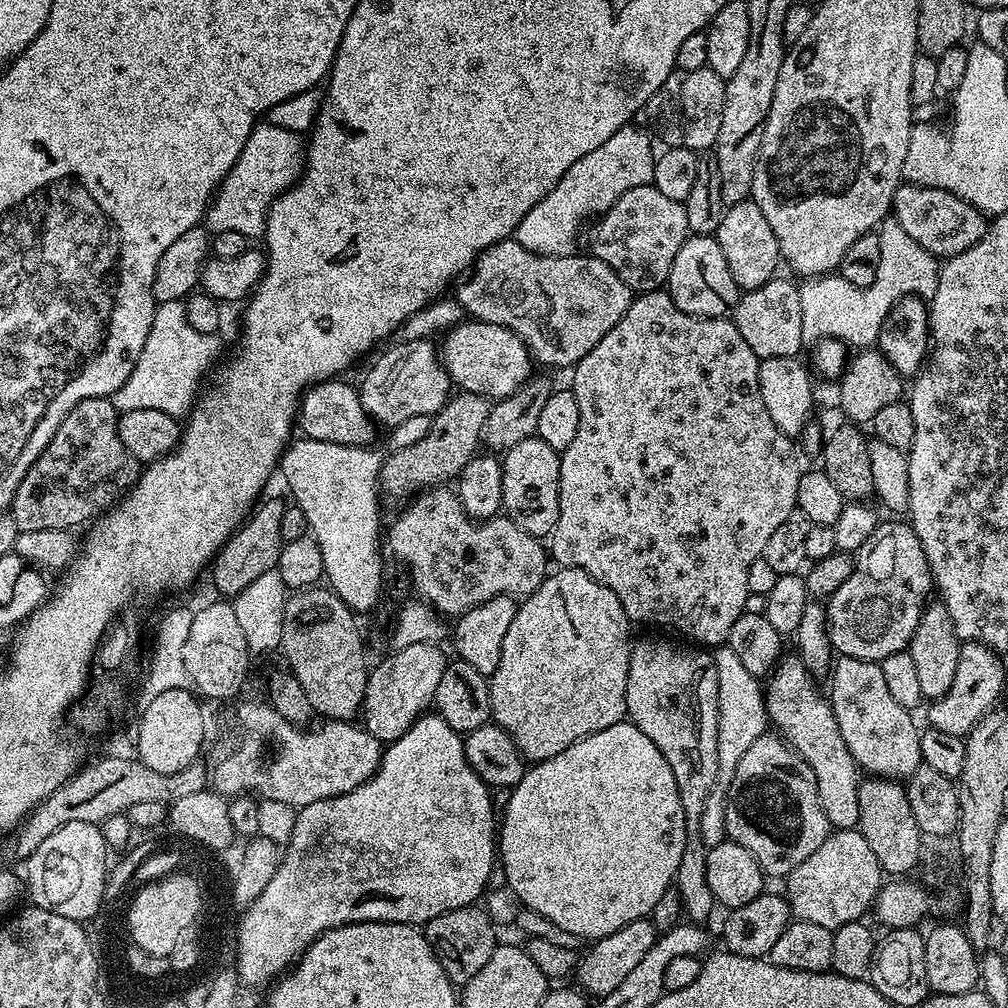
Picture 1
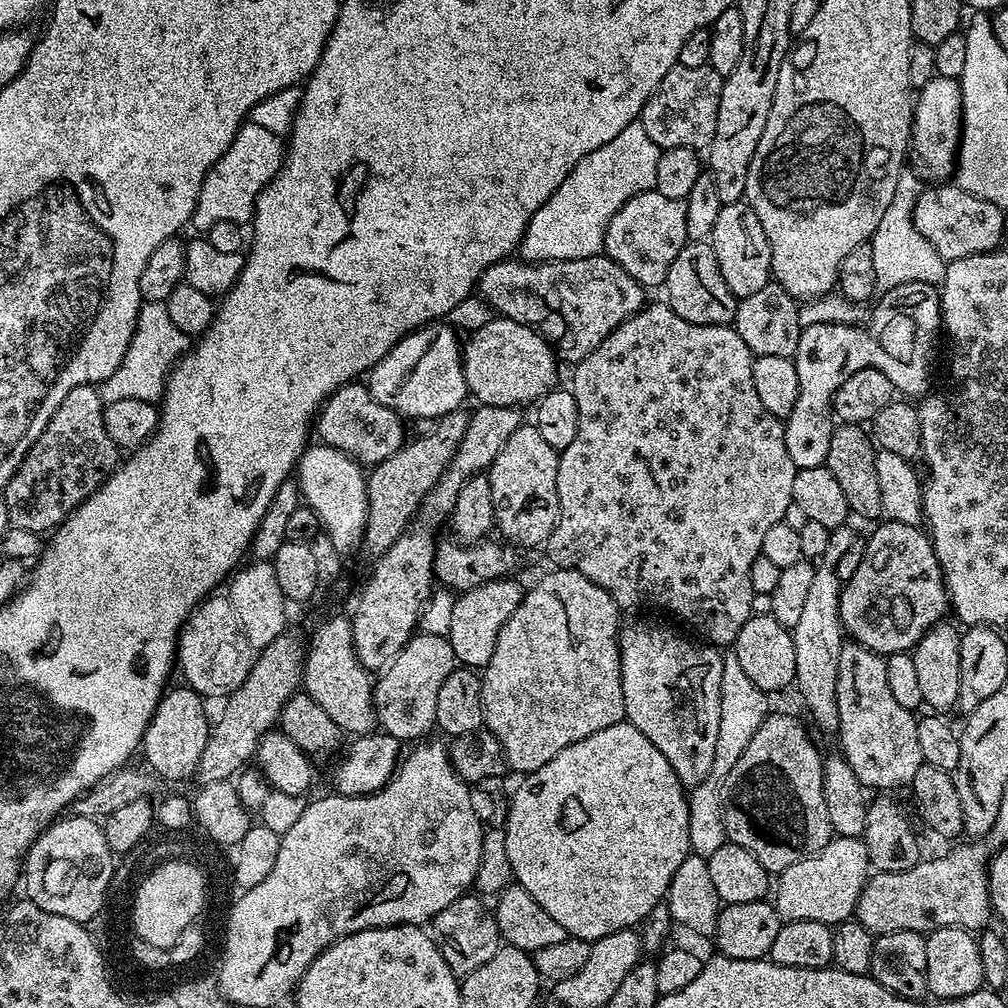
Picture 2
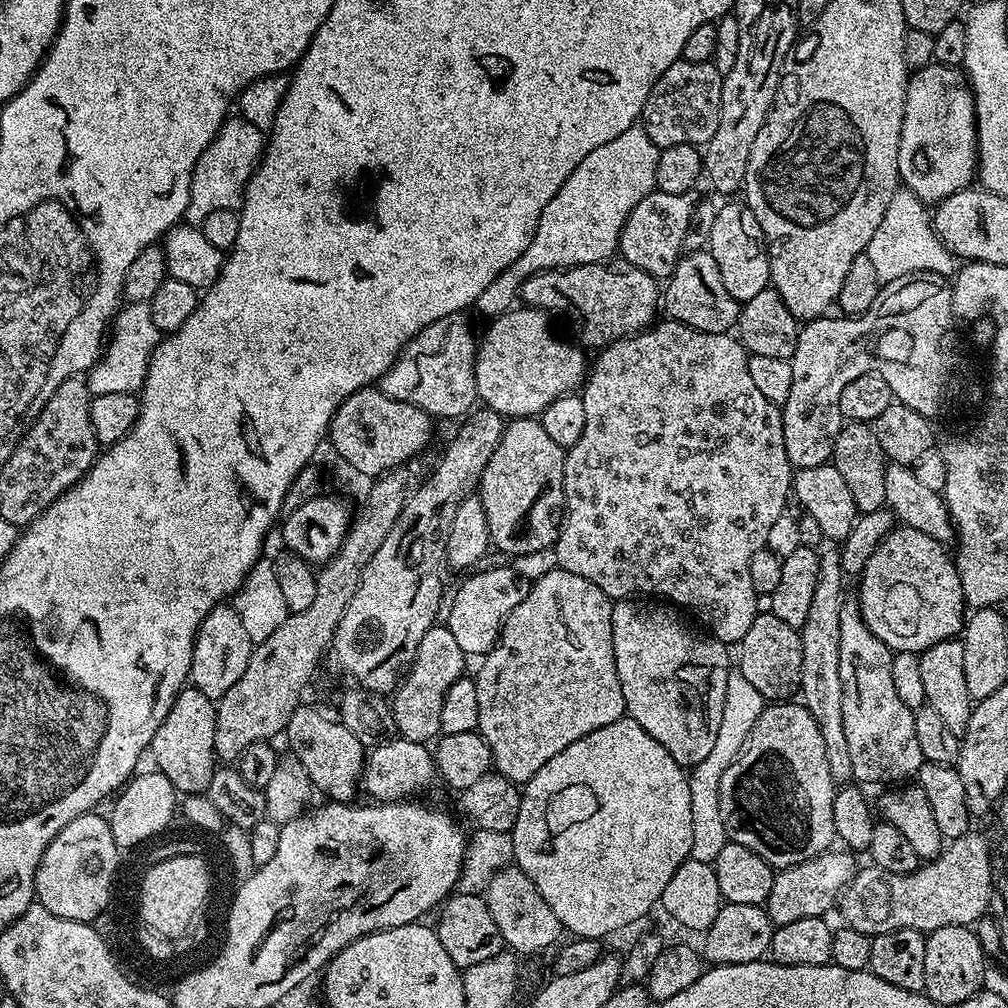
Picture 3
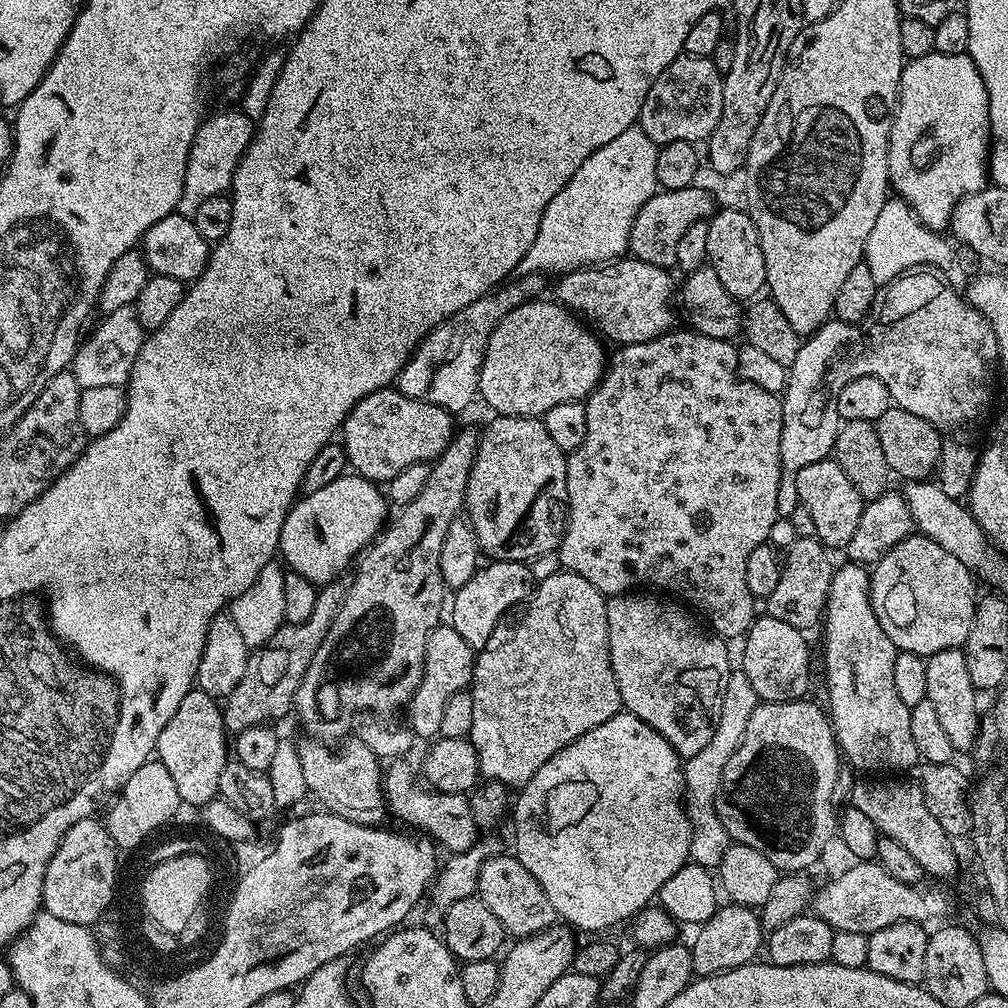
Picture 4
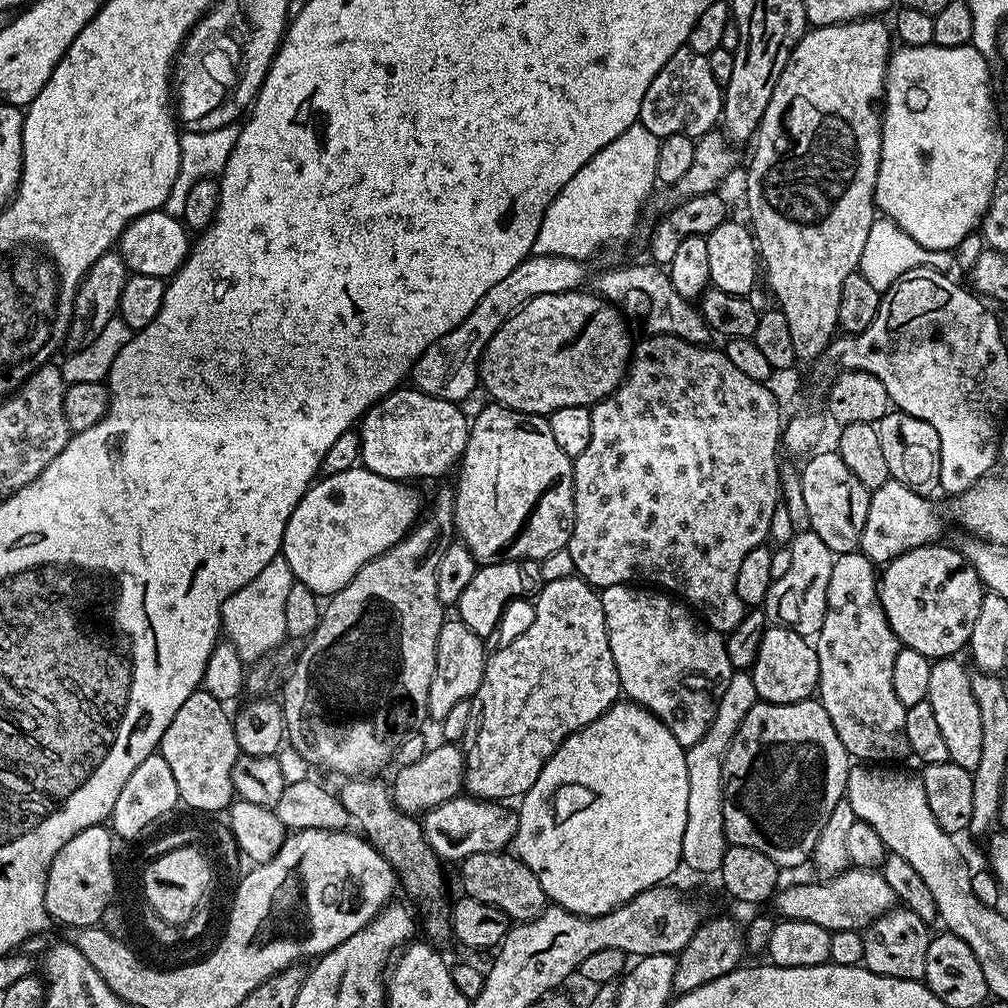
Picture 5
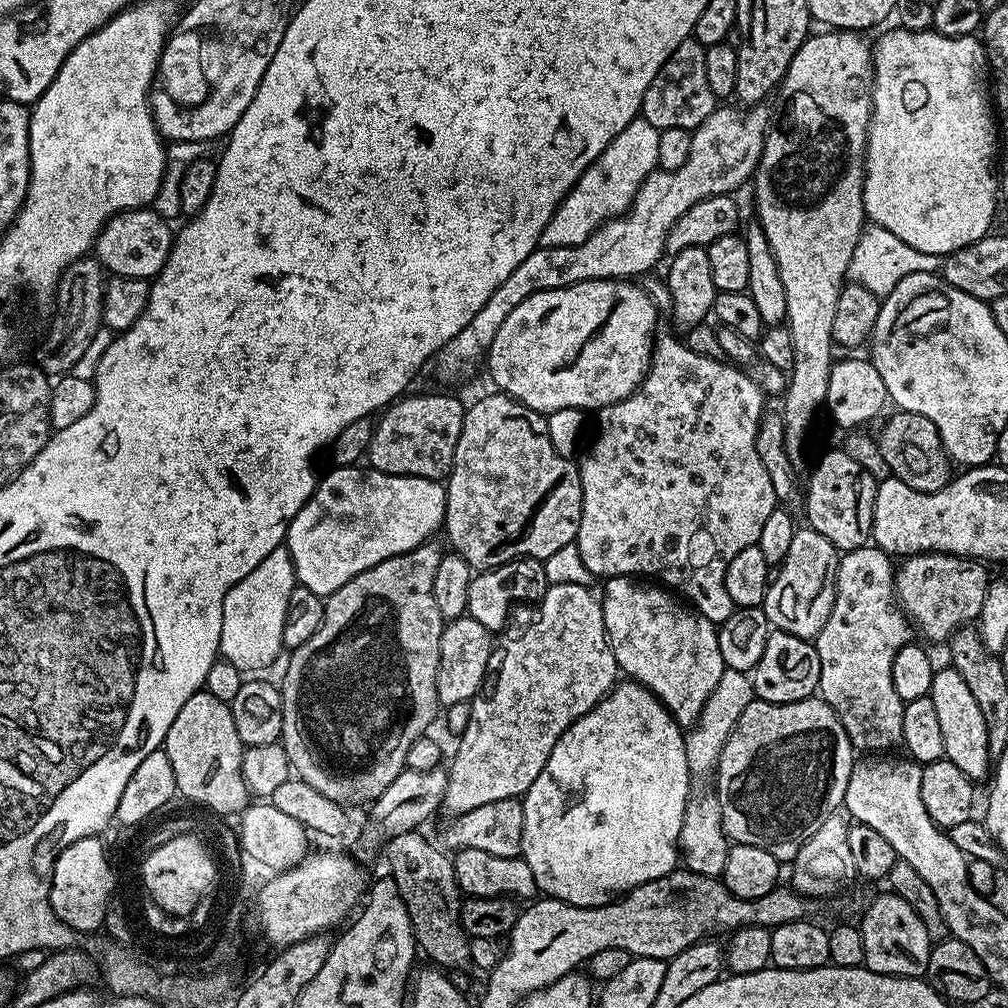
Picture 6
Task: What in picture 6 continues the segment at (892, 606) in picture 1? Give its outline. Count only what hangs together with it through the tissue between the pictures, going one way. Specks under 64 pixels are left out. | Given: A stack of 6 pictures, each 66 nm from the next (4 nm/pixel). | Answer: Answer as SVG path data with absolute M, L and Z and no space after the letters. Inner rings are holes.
M924 552L909 556L894 574L897 601L909 621L930 640L945 643L959 628L973 623L981 612L985 597L983 589L970 590L970 580L956 570L950 570L952 558L943 552Z

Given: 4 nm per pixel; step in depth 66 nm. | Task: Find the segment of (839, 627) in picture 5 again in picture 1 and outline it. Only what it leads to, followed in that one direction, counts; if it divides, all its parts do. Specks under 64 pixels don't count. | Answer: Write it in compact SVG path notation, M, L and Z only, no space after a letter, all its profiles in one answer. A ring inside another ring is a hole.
M841 655L831 669L831 676L830 703L834 718L857 768L873 776L884 776L887 780L903 781L912 776L922 763L921 729L916 728L912 721L913 713L898 706L897 700L890 694L879 663Z

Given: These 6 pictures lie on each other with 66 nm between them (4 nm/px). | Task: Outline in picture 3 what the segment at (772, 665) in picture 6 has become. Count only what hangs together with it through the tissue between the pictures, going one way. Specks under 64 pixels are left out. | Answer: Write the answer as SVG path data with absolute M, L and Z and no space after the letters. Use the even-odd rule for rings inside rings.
M771 610L761 611L754 618L754 626L746 630L746 638L738 645L740 664L738 671L758 689L768 702L784 702L800 691L802 678L802 642L797 629L792 628Z

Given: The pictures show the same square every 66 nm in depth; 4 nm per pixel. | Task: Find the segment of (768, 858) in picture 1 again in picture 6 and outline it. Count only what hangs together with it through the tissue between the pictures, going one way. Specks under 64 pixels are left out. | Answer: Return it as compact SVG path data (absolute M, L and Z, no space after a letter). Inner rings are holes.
M753 698L750 706L742 710L742 718L738 718L714 773L714 791L722 810L725 835L732 844L758 846L758 850L774 854L776 860L792 862L826 818L842 808L853 763L854 749L850 738L824 699L771 704Z

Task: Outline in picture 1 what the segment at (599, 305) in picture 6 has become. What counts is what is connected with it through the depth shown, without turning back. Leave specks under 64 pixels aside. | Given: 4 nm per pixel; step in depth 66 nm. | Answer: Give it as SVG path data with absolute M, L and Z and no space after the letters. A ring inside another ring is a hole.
M474 319L464 323L449 328L443 337L442 363L453 385L459 391L476 392L489 398L512 396L524 387L533 375L534 361L522 338L506 326L494 326Z

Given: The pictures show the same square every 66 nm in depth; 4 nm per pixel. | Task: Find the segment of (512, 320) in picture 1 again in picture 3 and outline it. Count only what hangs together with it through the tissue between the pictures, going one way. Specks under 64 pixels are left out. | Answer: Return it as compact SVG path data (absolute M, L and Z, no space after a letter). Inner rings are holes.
M623 258L603 264L537 272L520 285L518 296L524 299L521 301L527 307L539 308L553 317L581 316L584 319L584 340L593 350L643 332L657 319L662 304L662 288L657 277L646 274L646 270L629 264Z

